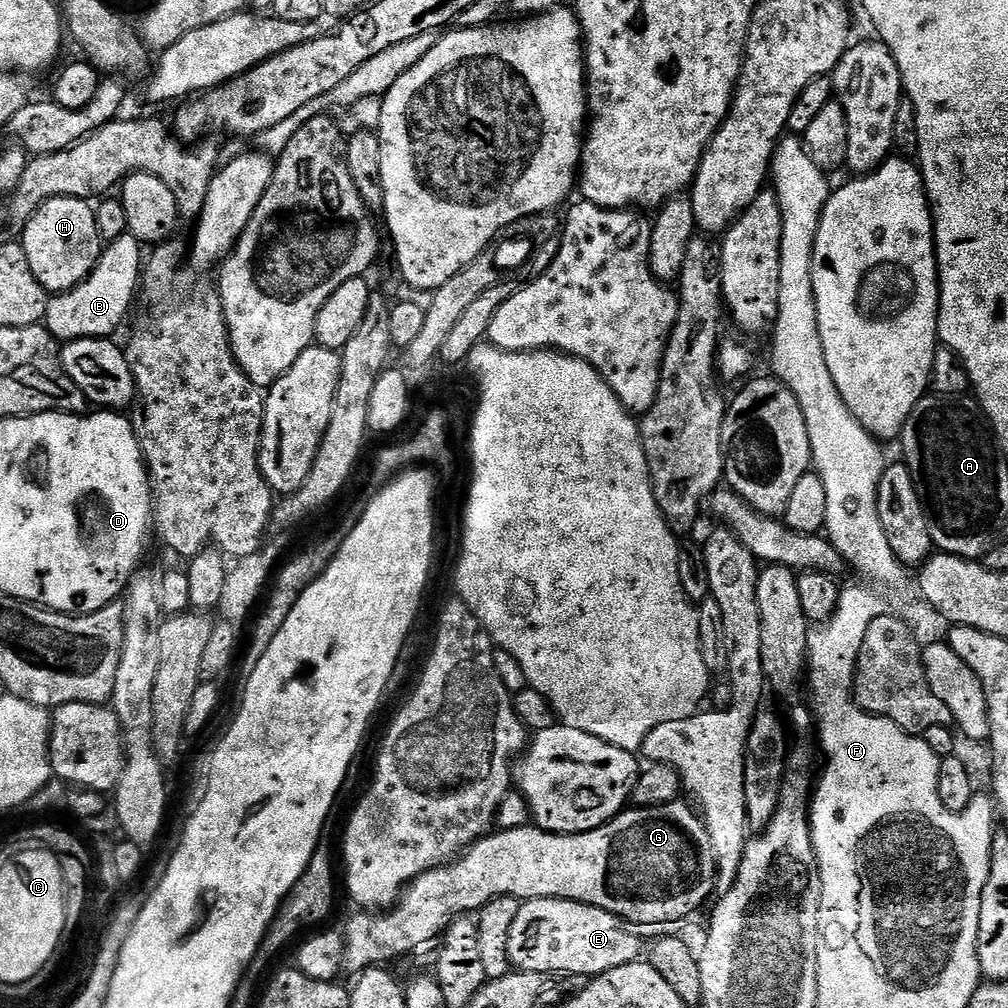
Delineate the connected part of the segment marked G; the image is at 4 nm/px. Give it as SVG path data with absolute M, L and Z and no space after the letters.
M673 802L663 804L657 808L637 808L629 807L620 813L619 816L609 820L601 828L595 828L592 832L579 832L573 836L559 836L557 832L544 832L535 826L527 826L518 829L496 830L483 840L477 841L451 864L436 868L433 872L427 872L419 880L408 885L404 889L399 900L394 907L387 909L383 914L356 914L348 924L348 929L343 929L344 937L344 967L343 971L359 974L367 972L370 968L388 966L391 960L400 960L403 956L408 956L411 952L419 950L423 944L428 944L432 939L435 941L445 930L452 925L453 920L467 917L469 914L479 913L481 908L486 907L492 900L501 900L507 896L521 902L526 900L573 900L579 904L589 904L594 908L601 908L610 914L614 914L619 920L627 922L629 925L636 924L672 924L675 920L684 920L691 912L696 912L708 900L708 895L713 895L716 886L716 864L712 860L712 849L708 846L708 832L705 831L701 817L687 803Z

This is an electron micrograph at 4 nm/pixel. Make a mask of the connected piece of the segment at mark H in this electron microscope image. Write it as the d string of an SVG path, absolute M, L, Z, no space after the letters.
M73 196L45 200L25 226L22 243L26 258L30 258L30 270L34 270L34 278L42 282L46 291L50 294L68 292L95 270L100 257L102 241L98 234L96 209L89 201Z

